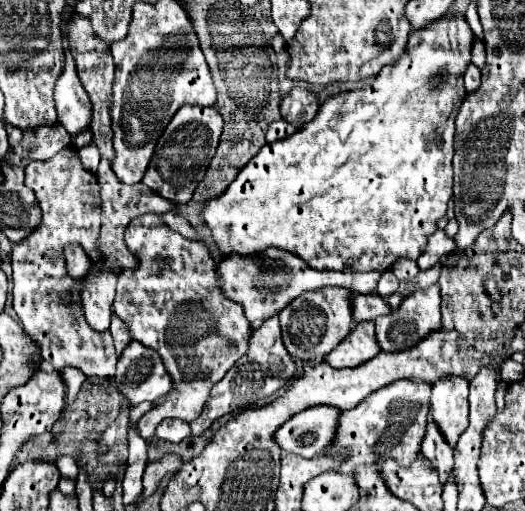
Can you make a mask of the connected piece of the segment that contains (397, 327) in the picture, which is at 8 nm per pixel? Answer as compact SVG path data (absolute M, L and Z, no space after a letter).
M434 284L403 298L401 306L397 310L393 310L389 316L379 316L375 320L375 334L377 334L379 346L383 346L381 350L383 352L407 350L407 348L415 346L429 332L439 330L441 328L441 310L439 310L441 306L439 304L441 304L440 289Z

